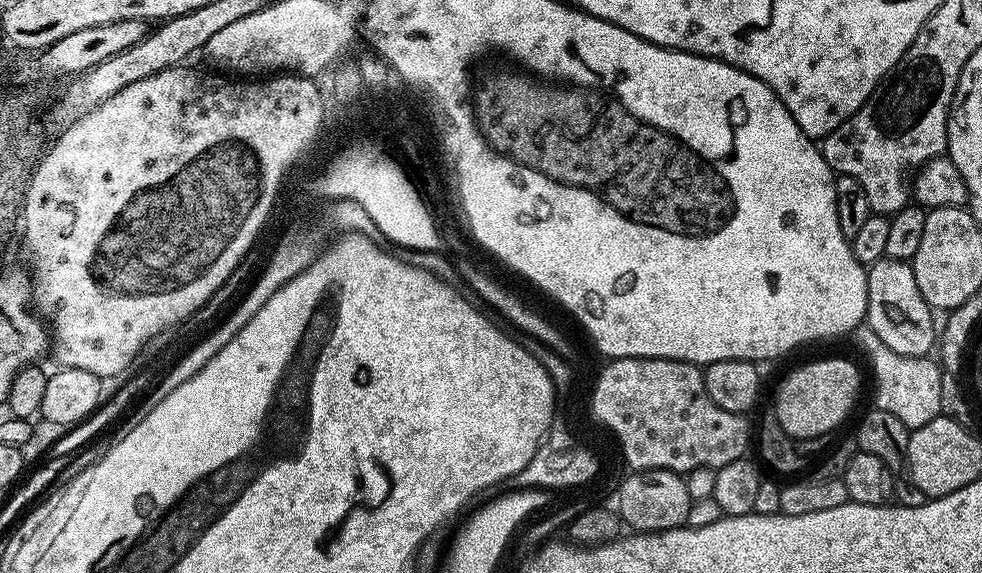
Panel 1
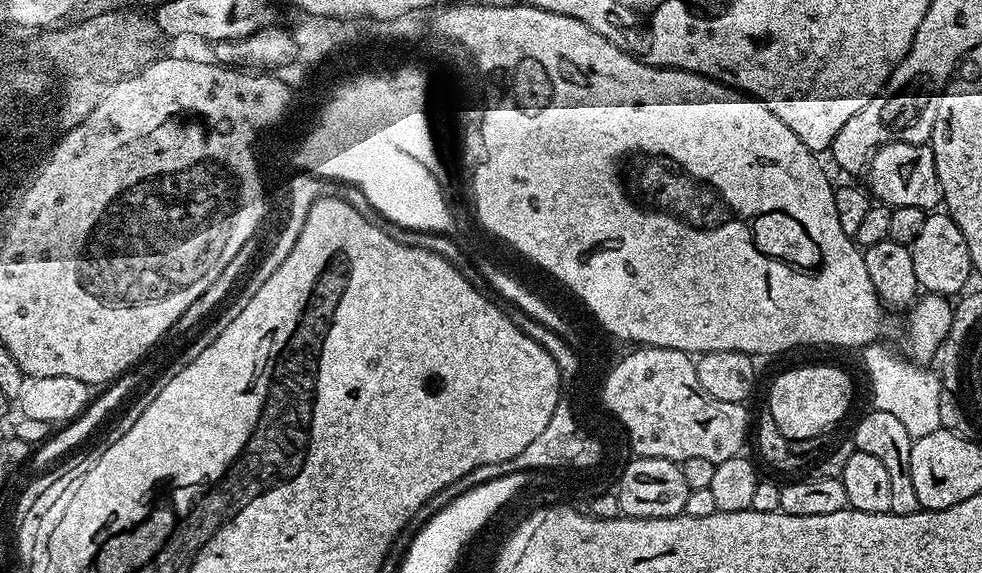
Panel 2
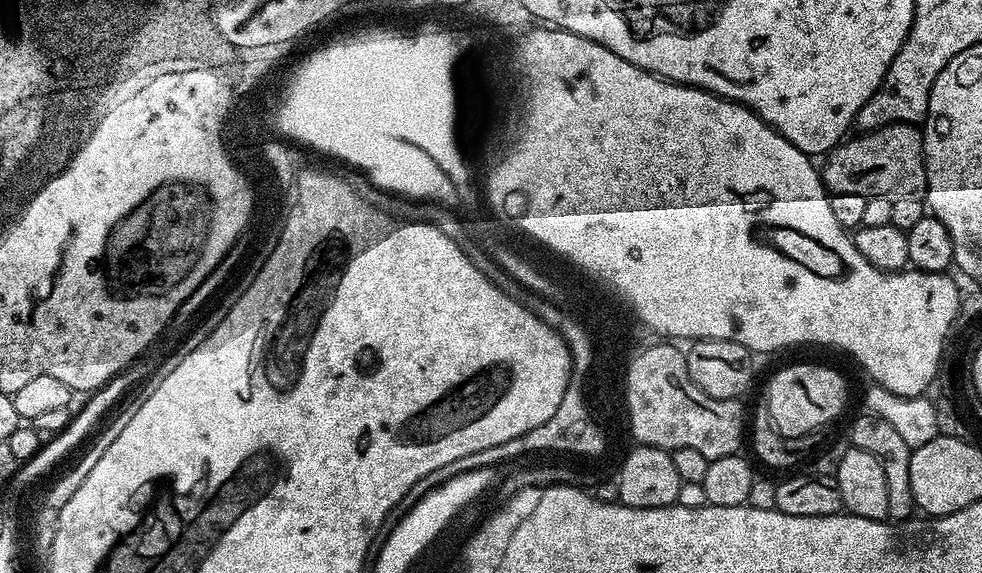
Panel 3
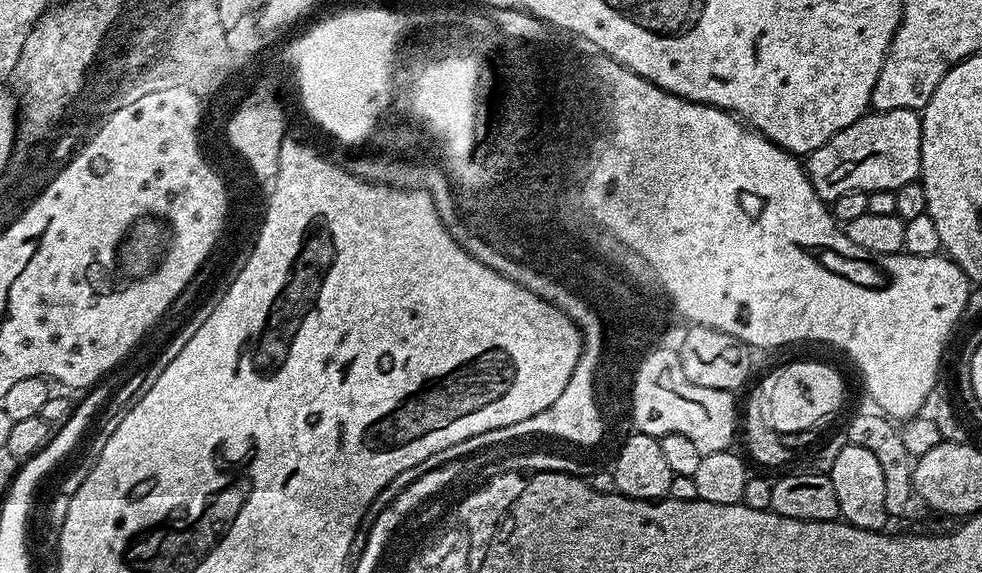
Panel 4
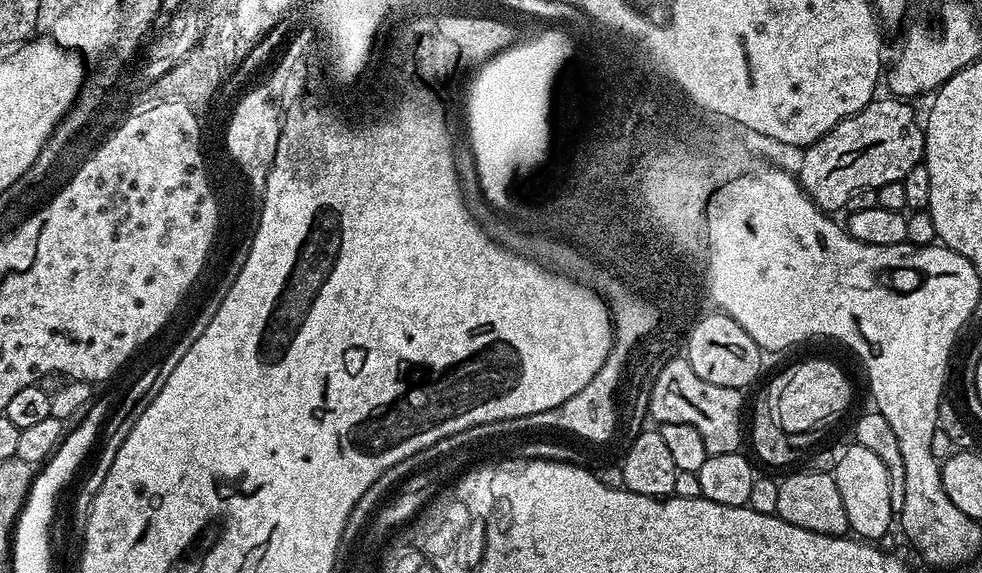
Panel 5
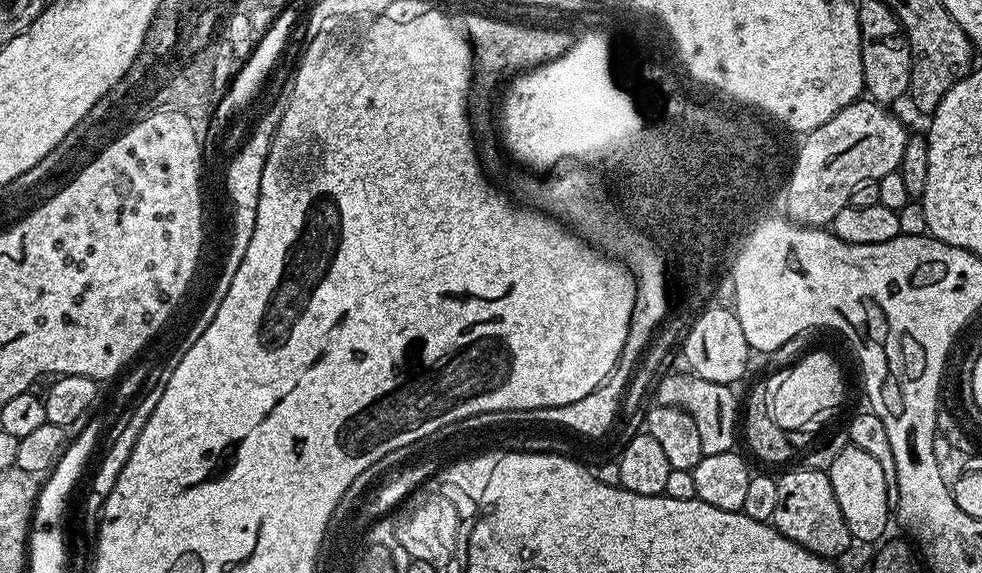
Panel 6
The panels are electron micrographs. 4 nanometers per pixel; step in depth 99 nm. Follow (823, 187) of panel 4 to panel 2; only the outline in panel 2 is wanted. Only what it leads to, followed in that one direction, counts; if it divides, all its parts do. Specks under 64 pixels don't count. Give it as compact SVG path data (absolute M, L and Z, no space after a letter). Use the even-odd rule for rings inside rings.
M889 140L881 144L872 154L866 169L868 184L866 188L879 203L892 208L898 206L918 206L925 210L936 210L941 207L942 197L938 170L934 166L934 154L931 143L911 144Z

